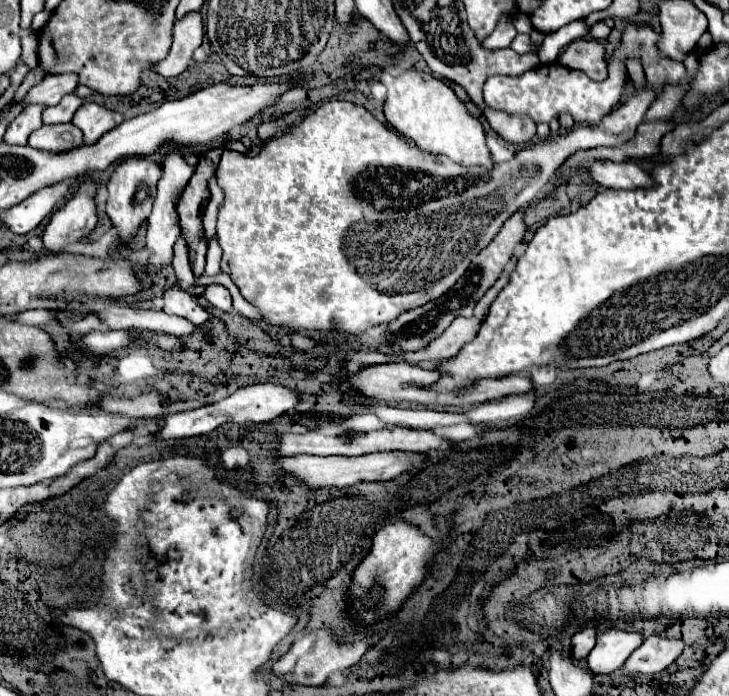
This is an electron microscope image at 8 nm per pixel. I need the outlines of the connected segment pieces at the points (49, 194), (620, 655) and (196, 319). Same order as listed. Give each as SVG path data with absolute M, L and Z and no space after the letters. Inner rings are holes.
M65 182L47 186L45 190L39 190L37 194L31 194L31 198L25 198L17 206L5 210L1 218L15 234L31 232L47 214L53 212L55 204L63 196L67 196L67 192L69 192L69 186Z
M607 630L597 636L597 644L587 656L589 670L593 674L613 674L623 666L623 662L631 656L631 652L641 646L641 634L623 632L623 630Z
M179 282L163 290L163 312L189 318L197 326L203 326L209 318L209 314L205 314L205 310L197 304L197 300L187 290L183 290Z

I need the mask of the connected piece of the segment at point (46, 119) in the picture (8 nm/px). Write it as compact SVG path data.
M65 94L57 106L49 106L43 110L43 124L63 124L71 122L75 110L83 104L75 94Z

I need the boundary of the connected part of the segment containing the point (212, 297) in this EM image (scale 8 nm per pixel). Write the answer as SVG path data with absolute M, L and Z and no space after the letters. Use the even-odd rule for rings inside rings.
M221 284L205 286L205 294L203 296L207 298L207 302L211 306L215 306L215 308L219 308L223 312L231 310L231 294L229 294L229 290L225 286L221 286Z

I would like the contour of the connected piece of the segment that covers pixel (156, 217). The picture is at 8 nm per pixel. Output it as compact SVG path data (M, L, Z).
M169 154L169 156L165 156L163 176L161 176L161 180L157 184L157 196L155 196L155 202L153 202L153 212L147 218L147 240L145 240L145 248L151 252L147 264L153 270L167 268L173 262L173 244L175 244L175 240L181 234L179 214L177 214L177 202L179 202L179 196L181 196L183 188L189 182L191 174L193 174L193 166L189 166L181 154Z

